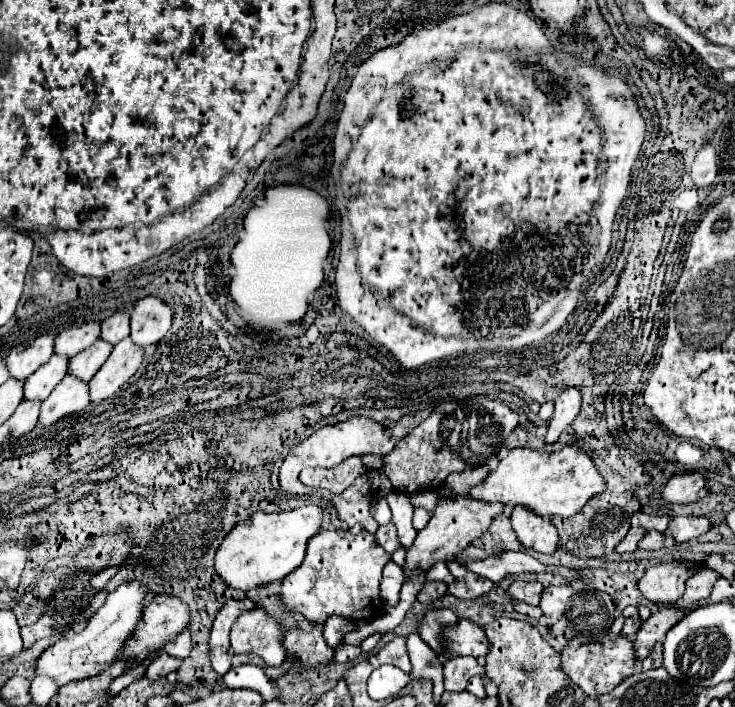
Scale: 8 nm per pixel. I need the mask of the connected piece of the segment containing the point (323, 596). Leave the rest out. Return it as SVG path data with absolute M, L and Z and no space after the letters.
M349 530L319 532L307 542L303 564L283 578L279 600L285 610L299 612L315 624L323 624L333 614L351 620L373 620L383 612L379 582L387 558L391 556L365 530L359 534L351 534Z

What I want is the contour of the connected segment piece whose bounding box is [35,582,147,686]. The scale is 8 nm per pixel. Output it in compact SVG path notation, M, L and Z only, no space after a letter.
M123 582L115 592L111 592L105 604L89 618L87 626L71 636L61 638L53 646L45 648L45 652L37 660L35 676L49 676L57 682L57 686L65 686L71 680L89 678L99 674L115 656L119 656L123 640L127 640L131 628L139 622L143 600L147 598L147 590L139 582Z

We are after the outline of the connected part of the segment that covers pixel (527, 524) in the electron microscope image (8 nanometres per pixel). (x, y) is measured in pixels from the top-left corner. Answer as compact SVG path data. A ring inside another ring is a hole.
M513 508L511 524L517 532L519 542L525 548L533 548L543 554L553 554L557 550L559 536L549 520L543 520L533 512L527 512L527 508Z

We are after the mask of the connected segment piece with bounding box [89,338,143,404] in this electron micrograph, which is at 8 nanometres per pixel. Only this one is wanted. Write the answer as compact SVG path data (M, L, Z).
M131 338L121 340L109 354L107 362L89 380L91 402L99 404L111 398L137 372L141 358L141 348L137 344L131 344Z

